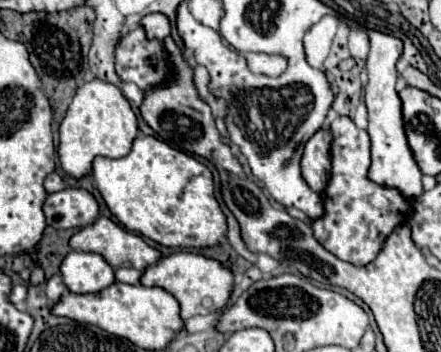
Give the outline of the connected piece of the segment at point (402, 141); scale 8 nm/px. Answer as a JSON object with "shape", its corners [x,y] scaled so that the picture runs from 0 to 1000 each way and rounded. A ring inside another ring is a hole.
{"shape":[[[837,88],[837,122],[839,142],[828,173],[834,230],[823,253],[823,284],[834,315],[832,378],[841,406],[837,509],[864,531],[905,537],[909,554],[918,554],[927,571],[937,571],[959,548],[955,486],[923,412],[923,389],[914,372],[914,338],[909,338],[909,281],[896,259],[896,230],[900,230],[896,179],[909,162],[914,122],[909,122],[909,111],[859,94],[859,88]]]}

